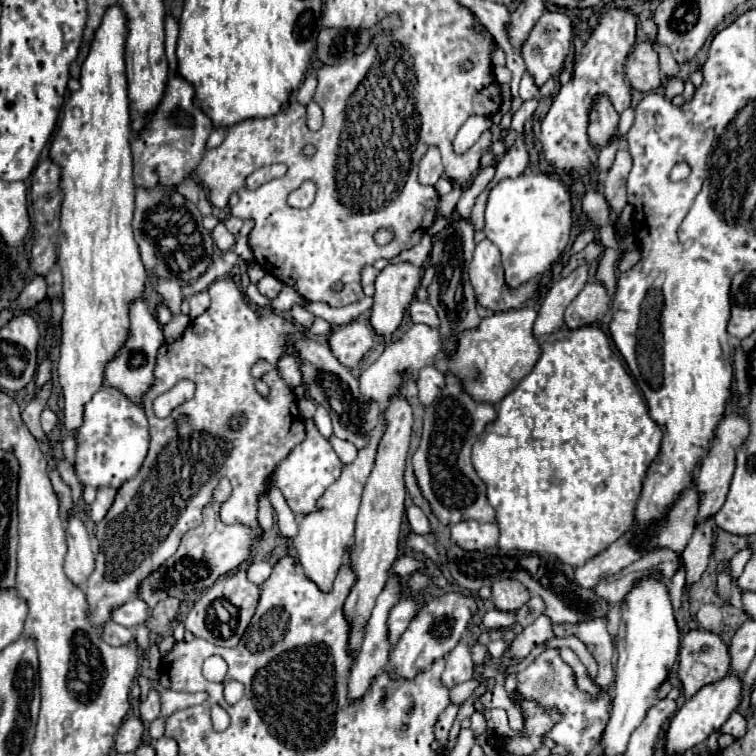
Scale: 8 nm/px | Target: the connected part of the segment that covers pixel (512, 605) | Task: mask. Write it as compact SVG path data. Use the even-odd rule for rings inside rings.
M500 579L492 585L492 603L500 611L518 611L528 599L528 589L516 579Z

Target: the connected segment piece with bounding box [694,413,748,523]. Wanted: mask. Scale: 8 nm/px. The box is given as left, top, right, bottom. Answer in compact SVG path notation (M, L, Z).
M730 413L716 427L716 439L712 441L712 447L710 447L708 455L702 459L700 473L696 475L694 489L700 491L700 511L696 515L696 523L700 523L700 519L714 517L716 511L720 511L720 507L724 505L726 493L728 493L728 487L730 487L730 479L734 475L734 451L744 443L746 437L748 437L748 421L740 415Z

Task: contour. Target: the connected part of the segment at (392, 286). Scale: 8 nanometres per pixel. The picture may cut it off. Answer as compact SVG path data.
M390 263L376 277L370 325L378 335L392 335L420 285L422 269L412 263Z

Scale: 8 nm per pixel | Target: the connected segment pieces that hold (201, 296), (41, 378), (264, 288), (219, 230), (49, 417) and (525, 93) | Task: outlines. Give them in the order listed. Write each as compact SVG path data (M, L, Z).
M200 291L200 293L192 295L192 297L188 299L188 303L190 303L190 317L194 319L194 317L202 315L202 313L208 309L208 305L210 305L210 297L208 297L206 291Z
M46 359L46 361L40 363L40 367L38 367L38 373L36 373L36 387L40 389L50 377L52 377L52 361Z
M266 273L260 281L258 281L258 291L262 293L262 295L266 295L266 297L276 297L278 293L280 293L280 289L282 289L282 283L280 283L280 279L276 279L274 275L270 275L270 273Z
M222 221L214 227L214 231L212 231L212 239L214 239L214 245L216 245L220 251L228 251L228 249L232 249L232 245L234 245L234 241L236 241L234 235L226 231L226 227L224 227Z
M46 407L46 409L42 411L42 415L40 415L40 425L42 425L44 433L48 435L48 433L54 429L54 425L56 425L56 413Z
M524 75L522 77L522 83L520 83L520 97L526 101L526 99L532 99L532 97L538 97L538 87L532 79L532 75Z

